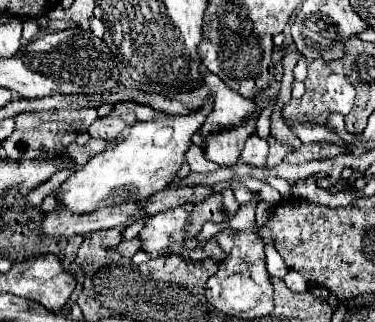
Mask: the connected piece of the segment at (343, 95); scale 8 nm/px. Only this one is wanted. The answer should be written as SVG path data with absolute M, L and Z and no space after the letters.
M333 73L327 77L327 89L321 101L331 113L349 115L349 111L355 107L355 89L345 75Z

